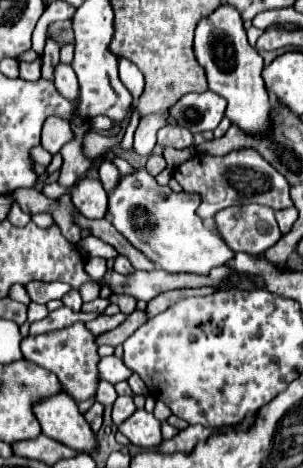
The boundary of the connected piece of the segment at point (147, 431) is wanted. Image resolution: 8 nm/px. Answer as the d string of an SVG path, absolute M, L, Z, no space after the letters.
M135 410L133 416L129 416L129 420L119 424L119 432L125 434L135 446L153 448L163 440L159 426L161 422L153 414L145 410Z

